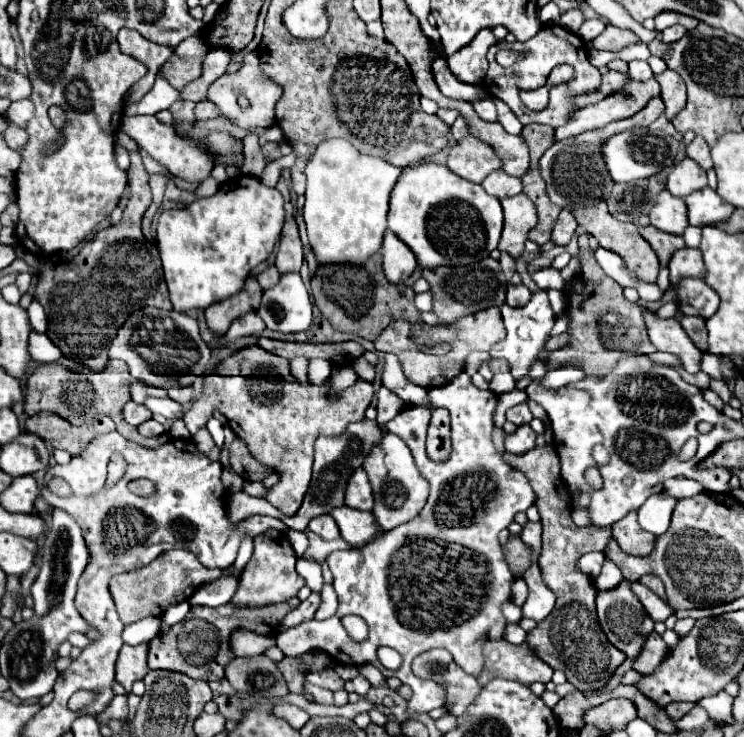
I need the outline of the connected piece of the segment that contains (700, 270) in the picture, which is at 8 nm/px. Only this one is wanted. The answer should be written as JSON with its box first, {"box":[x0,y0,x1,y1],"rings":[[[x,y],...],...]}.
{"box":[670,248,704,282],"rings":[[[682,248],[674,252],[670,260],[670,280],[678,282],[682,276],[694,276],[694,278],[704,276],[704,260],[698,248]]]}

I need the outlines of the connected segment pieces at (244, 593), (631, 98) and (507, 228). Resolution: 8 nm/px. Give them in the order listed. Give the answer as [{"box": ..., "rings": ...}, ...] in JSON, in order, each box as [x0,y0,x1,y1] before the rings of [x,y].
[{"box":[232,530,306,606],"rings":[[[270,530],[270,532],[262,532],[262,536],[256,536],[252,558],[240,574],[240,586],[232,598],[232,604],[236,604],[236,606],[264,606],[264,604],[272,604],[272,602],[276,602],[276,604],[286,602],[292,596],[296,596],[298,590],[306,584],[304,578],[300,578],[294,568],[296,558],[298,556],[284,532]]]},{"box":[556,76,660,140],"rings":[[[628,76],[626,84],[618,92],[606,96],[598,104],[574,112],[566,122],[566,126],[556,130],[556,140],[572,138],[586,130],[602,128],[614,120],[630,118],[636,112],[640,112],[654,96],[660,96],[660,84],[654,78],[646,82],[638,82]]]},{"box":[498,194,538,258],"rings":[[[526,194],[500,200],[504,208],[504,230],[498,244],[498,250],[508,252],[512,258],[520,258],[524,252],[524,242],[528,232],[534,228],[538,216],[534,204],[530,204]]]}]

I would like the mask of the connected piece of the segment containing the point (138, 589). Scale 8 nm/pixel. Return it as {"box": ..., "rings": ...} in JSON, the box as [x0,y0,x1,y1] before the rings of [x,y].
{"box":[110,550,222,624],"rings":[[[170,550],[144,568],[114,576],[110,580],[110,594],[120,614],[120,620],[124,624],[132,624],[146,616],[162,616],[168,606],[184,602],[184,594],[189,594],[189,590],[194,592],[194,588],[196,591],[205,582],[216,581],[221,574],[222,570],[218,568],[202,566],[196,555],[189,550]]]}

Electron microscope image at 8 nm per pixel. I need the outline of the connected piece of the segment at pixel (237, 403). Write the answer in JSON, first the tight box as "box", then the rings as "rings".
{"box":[184,346,372,516],"rings":[[[258,346],[238,350],[230,358],[222,360],[218,364],[218,370],[258,372],[258,376],[204,376],[202,396],[184,414],[184,422],[190,434],[196,434],[205,427],[215,409],[220,410],[228,418],[232,432],[244,440],[250,454],[260,464],[272,468],[280,476],[280,482],[270,492],[266,492],[260,482],[246,482],[244,492],[266,498],[286,516],[294,516],[302,504],[302,498],[312,478],[312,452],[316,438],[340,436],[350,422],[362,420],[366,408],[372,402],[372,384],[356,380],[356,384],[342,390],[342,396],[338,396],[338,400],[326,400],[326,388],[330,388],[330,382],[324,382],[322,386],[308,382],[306,386],[302,386],[290,374],[290,366],[286,360]]]}

